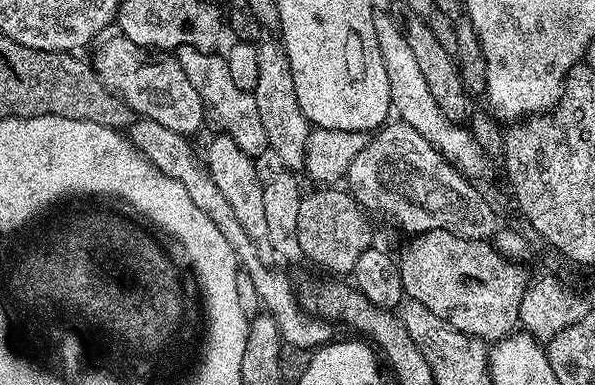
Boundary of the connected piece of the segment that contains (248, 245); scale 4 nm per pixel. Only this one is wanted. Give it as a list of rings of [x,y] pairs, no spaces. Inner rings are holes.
[[[142,117],[134,120],[129,126],[127,140],[149,164],[156,167],[162,177],[170,177],[173,182],[182,185],[185,193],[191,195],[195,207],[199,207],[199,211],[203,211],[203,215],[207,215],[207,219],[211,219],[211,223],[215,223],[215,227],[223,231],[223,239],[231,243],[231,251],[237,256],[238,266],[251,277],[264,312],[270,313],[275,319],[282,342],[286,346],[294,345],[297,349],[309,349],[308,351],[316,350],[326,344],[326,322],[312,312],[306,311],[299,297],[297,301],[297,293],[283,270],[272,269],[271,266],[261,262],[261,253],[257,250],[252,235],[237,218],[240,217],[238,210],[233,209],[231,203],[227,203],[227,195],[223,195],[223,191],[215,187],[208,169],[199,160],[198,154],[197,157],[193,154],[193,149],[189,146],[190,138],[186,134],[171,131],[171,127],[163,127],[163,123],[155,123],[151,119]]]

